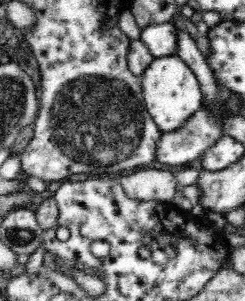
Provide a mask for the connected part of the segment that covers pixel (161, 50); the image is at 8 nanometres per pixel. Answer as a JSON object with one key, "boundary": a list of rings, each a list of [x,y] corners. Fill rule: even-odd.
{"boundary":[[[173,22],[148,25],[140,33],[140,39],[155,58],[178,55],[179,37]]]}

